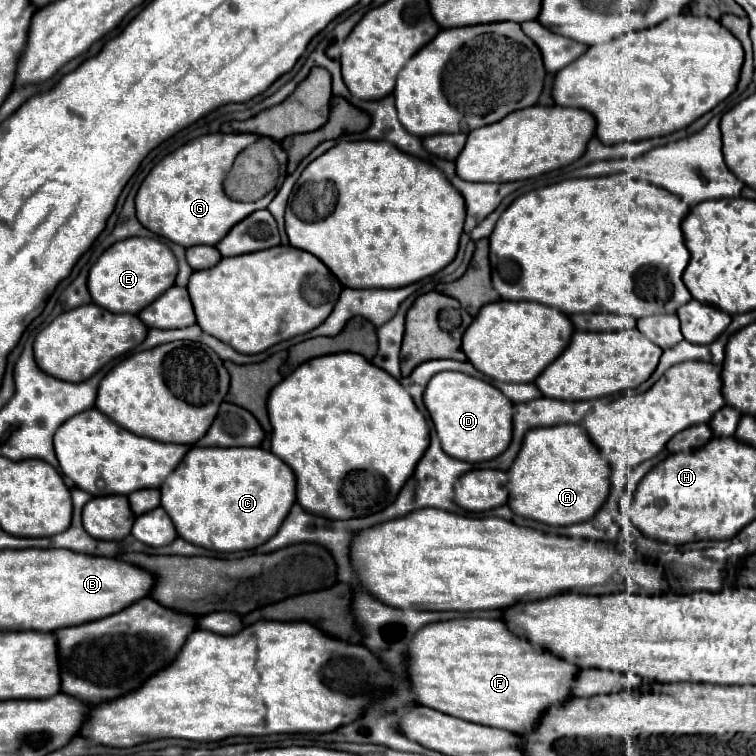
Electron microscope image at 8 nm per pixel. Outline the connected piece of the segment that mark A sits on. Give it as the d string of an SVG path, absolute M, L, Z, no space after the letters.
M578 424L534 428L508 470L508 506L514 514L548 526L570 526L590 520L608 496L610 464L598 454L586 430Z

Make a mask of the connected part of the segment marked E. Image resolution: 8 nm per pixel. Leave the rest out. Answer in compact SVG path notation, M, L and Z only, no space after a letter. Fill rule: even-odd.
M132 236L112 244L90 268L88 290L92 302L110 312L138 314L146 304L152 304L166 288L170 288L178 274L178 260L174 252L158 238Z

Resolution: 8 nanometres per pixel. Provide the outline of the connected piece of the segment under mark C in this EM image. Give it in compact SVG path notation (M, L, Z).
M192 446L178 468L164 480L162 508L186 542L216 550L252 550L268 542L296 502L292 470L262 448L198 448Z

